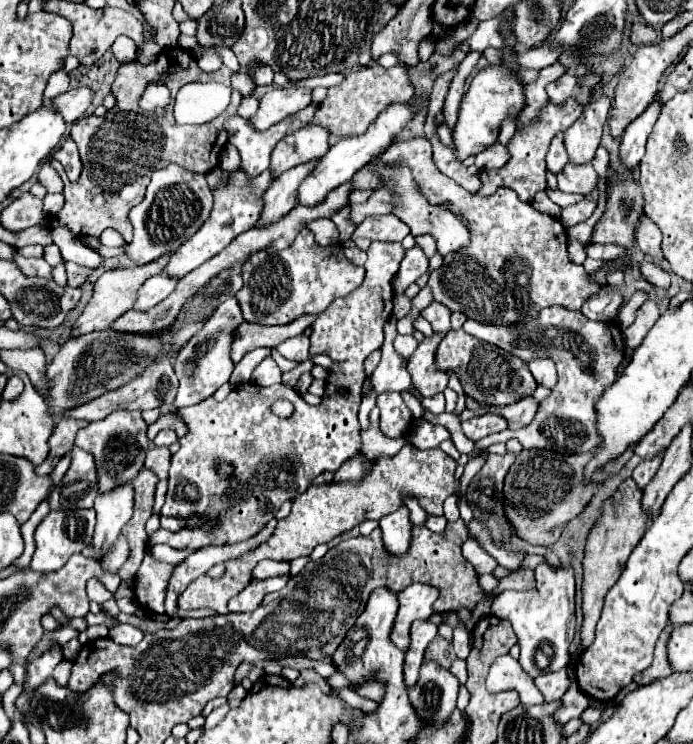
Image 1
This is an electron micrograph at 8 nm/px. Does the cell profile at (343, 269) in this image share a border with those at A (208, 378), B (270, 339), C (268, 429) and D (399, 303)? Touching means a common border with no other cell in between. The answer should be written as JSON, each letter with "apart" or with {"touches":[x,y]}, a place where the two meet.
{"A":{"touches":[240,307]},"B":{"touches":[280,324]},"C":{"touches":[348,294]},"D":"apart"}

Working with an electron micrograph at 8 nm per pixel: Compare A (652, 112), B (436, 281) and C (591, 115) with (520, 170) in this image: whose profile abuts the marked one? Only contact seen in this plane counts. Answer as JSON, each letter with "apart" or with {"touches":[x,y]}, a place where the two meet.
{"A":"apart","B":{"touches":[509,188]},"C":{"touches":[575,121]}}

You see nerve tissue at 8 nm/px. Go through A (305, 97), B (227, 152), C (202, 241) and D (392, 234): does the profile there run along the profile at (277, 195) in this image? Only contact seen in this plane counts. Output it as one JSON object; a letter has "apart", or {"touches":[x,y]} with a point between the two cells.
{"A":"apart","B":"apart","C":{"touches":[262,200]},"D":"apart"}

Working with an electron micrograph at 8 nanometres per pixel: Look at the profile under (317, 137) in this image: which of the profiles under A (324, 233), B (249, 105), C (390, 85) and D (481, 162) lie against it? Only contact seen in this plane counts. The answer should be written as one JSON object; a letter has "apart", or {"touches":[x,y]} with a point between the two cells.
{"A":"apart","B":"apart","C":{"touches":[322,126]},"D":"apart"}

